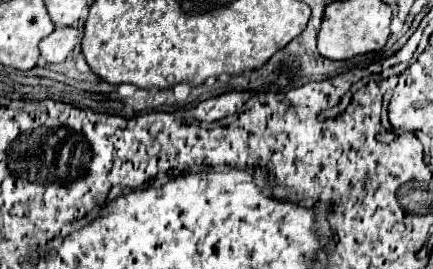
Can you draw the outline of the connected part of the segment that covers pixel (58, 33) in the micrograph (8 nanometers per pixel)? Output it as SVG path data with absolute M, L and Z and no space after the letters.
M56 28L50 36L40 42L40 54L50 64L60 64L68 58L68 54L78 44L78 30L76 28Z

